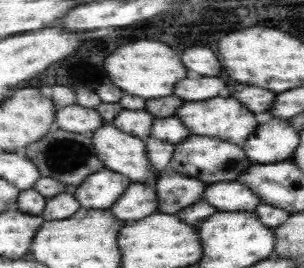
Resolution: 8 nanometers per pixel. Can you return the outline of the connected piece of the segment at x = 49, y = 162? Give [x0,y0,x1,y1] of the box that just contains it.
[22,130,105,186]

